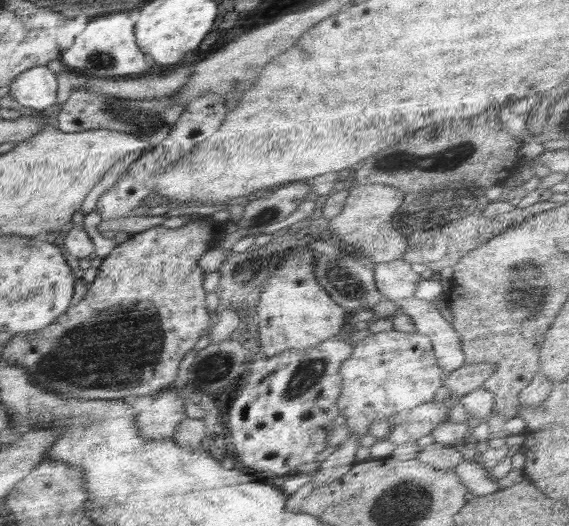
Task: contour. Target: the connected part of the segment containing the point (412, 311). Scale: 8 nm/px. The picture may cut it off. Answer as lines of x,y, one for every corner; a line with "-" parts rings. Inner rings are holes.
413,297
393,304
408,316
414,316
412,322
418,327
418,333
431,340
437,365
445,374
444,378
465,365
458,335
451,323
439,314
435,301
421,302

